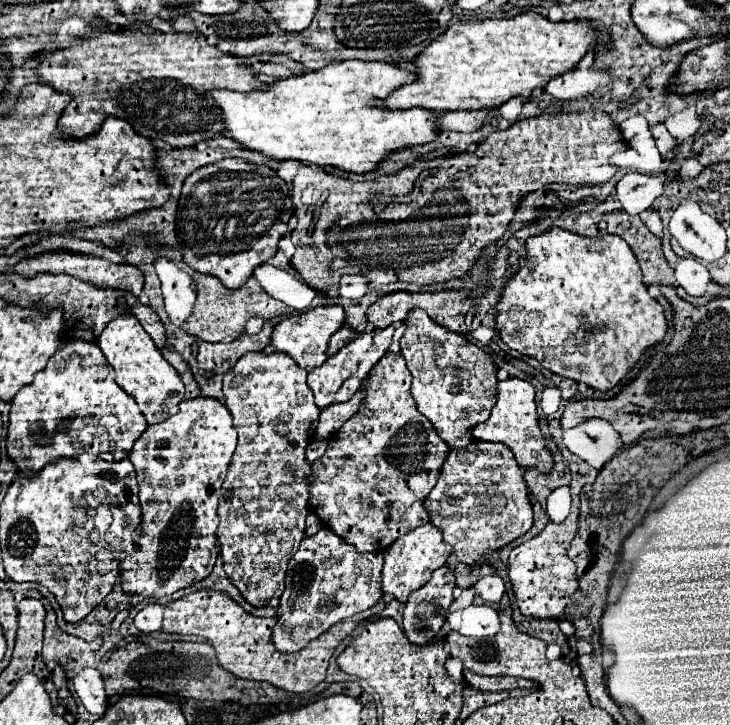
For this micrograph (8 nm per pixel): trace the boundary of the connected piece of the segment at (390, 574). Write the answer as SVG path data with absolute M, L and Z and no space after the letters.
M430 522L424 526L418 526L416 530L408 532L408 534L404 534L392 546L388 546L384 552L384 570L382 570L384 594L394 596L398 602L406 602L410 592L422 588L430 580L432 570L446 564L450 554L452 554L452 546L444 544L442 532L436 526L432 526Z

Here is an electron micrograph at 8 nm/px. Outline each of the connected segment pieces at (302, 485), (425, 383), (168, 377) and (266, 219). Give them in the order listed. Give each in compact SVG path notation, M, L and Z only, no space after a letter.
M256 352L242 356L224 376L222 390L224 404L234 418L234 428L238 430L238 446L222 486L218 506L220 526L216 530L216 538L220 542L226 576L248 604L260 608L272 598L282 596L288 562L304 538L304 518L310 512L308 488L312 476L312 466L306 460L306 448L316 434L320 408L314 404L312 390L306 386L306 370L282 352Z
M414 308L412 314L404 320L404 324L406 324L406 332L400 340L400 352L412 370L412 390L410 392L414 396L416 408L420 414L424 414L432 422L436 434L450 448L466 448L472 442L474 426L484 422L490 416L490 410L494 406L494 398L498 396L498 390L496 390L498 378L496 378L494 360L482 348L468 342L466 336L454 334L454 332L438 326L420 308Z
M122 312L116 320L112 320L104 328L98 346L104 350L108 364L114 368L118 386L136 400L148 424L160 424L178 412L178 404L184 400L184 384L134 316Z
M228 158L228 160L222 160L218 164L208 164L208 166L202 166L198 168L190 178L186 178L184 186L182 186L182 198L180 198L180 206L178 206L178 218L176 218L176 230L178 230L178 244L180 244L180 250L182 250L182 256L184 256L184 262L194 268L196 272L200 274L210 274L210 276L216 276L226 288L240 288L246 284L246 280L252 276L254 268L264 264L268 258L272 258L276 252L278 252L278 240L288 232L288 220L292 218L294 214L294 204L292 204L292 198L290 198L290 184L284 182L282 178L276 176L276 172L268 166L254 166L250 168L250 172L246 172L242 168L242 164L250 164L250 162L244 162L240 158Z

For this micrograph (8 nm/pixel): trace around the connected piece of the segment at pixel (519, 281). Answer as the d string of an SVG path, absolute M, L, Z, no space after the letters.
M552 228L526 242L524 260L524 268L518 268L506 282L496 314L496 330L512 350L536 358L558 376L608 392L626 378L646 348L664 340L668 330L664 310L642 284L638 260L622 238L612 234L586 238Z

